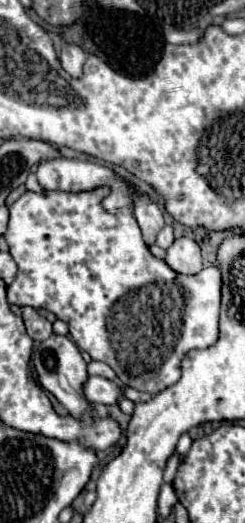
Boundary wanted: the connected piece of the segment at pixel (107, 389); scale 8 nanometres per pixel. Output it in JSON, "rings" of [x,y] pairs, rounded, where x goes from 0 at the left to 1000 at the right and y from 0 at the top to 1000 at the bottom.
{"rings":[[[363,719],[363,727],[347,730],[347,757],[371,772],[469,776],[478,761],[494,757],[494,742],[478,730],[429,727],[412,719]]]}

